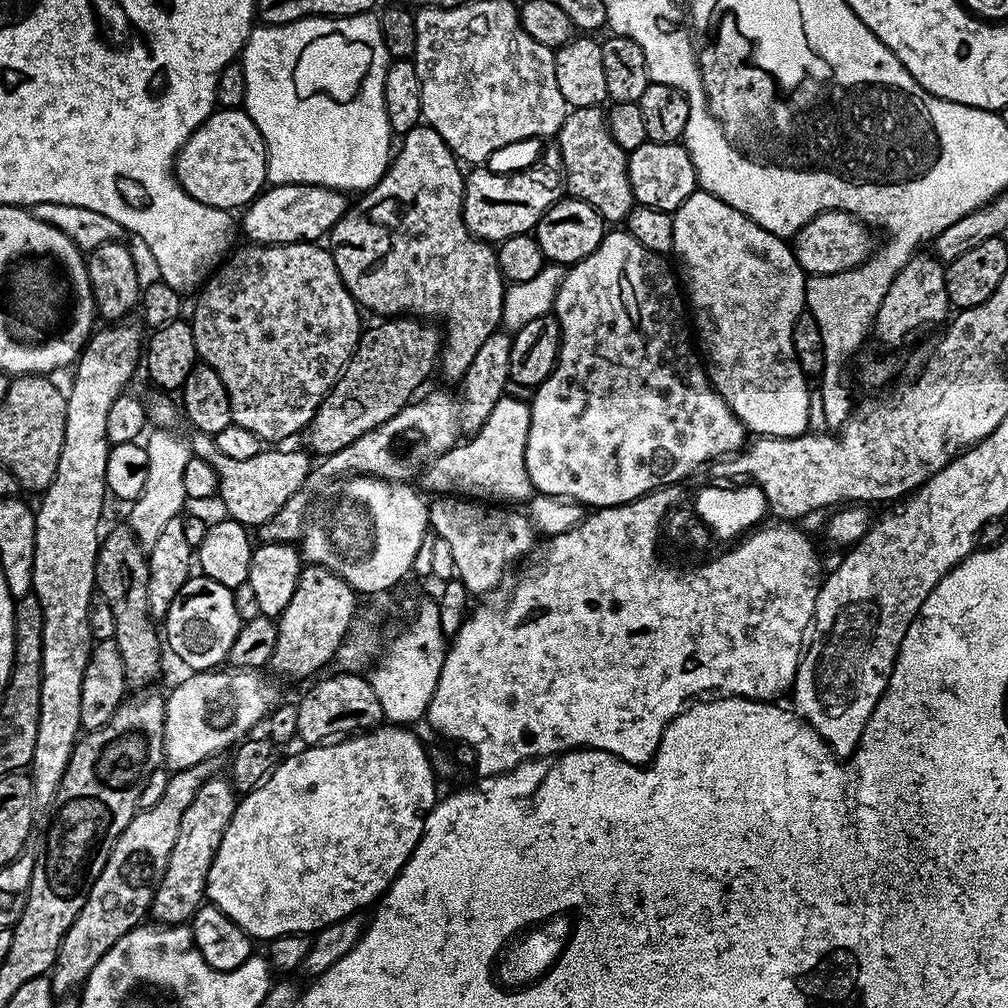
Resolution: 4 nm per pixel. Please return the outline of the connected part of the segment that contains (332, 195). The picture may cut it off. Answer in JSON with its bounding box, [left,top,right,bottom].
[242,184,350,244]

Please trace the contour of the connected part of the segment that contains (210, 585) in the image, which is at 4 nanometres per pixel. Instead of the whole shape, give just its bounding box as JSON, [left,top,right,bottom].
[162,574,242,670]

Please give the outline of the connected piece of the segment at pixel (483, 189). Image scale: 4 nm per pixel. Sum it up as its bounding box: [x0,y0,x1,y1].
[464,146,565,242]

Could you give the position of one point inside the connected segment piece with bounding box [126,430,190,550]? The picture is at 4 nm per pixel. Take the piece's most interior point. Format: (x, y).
(163, 497)

